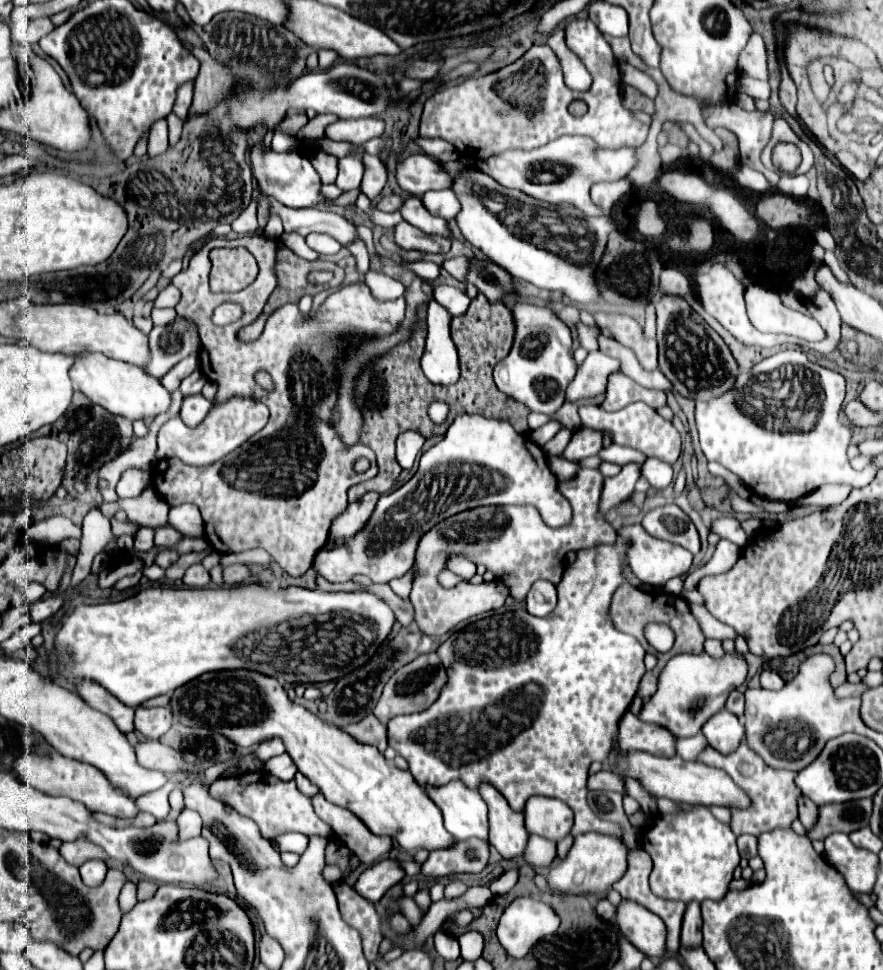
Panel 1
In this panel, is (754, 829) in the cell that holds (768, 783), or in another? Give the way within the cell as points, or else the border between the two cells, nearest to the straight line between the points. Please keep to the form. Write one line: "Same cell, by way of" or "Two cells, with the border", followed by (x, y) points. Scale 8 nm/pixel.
Same cell, by way of (780, 810), (749, 823)

